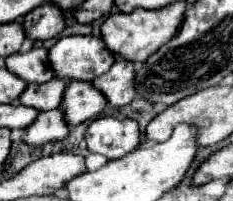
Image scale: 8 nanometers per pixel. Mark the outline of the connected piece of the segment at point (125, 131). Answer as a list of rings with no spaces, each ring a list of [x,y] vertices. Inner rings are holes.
[[[101,116],[89,124],[85,132],[85,142],[89,152],[97,152],[109,160],[117,160],[139,148],[139,136],[141,132],[135,120]]]

